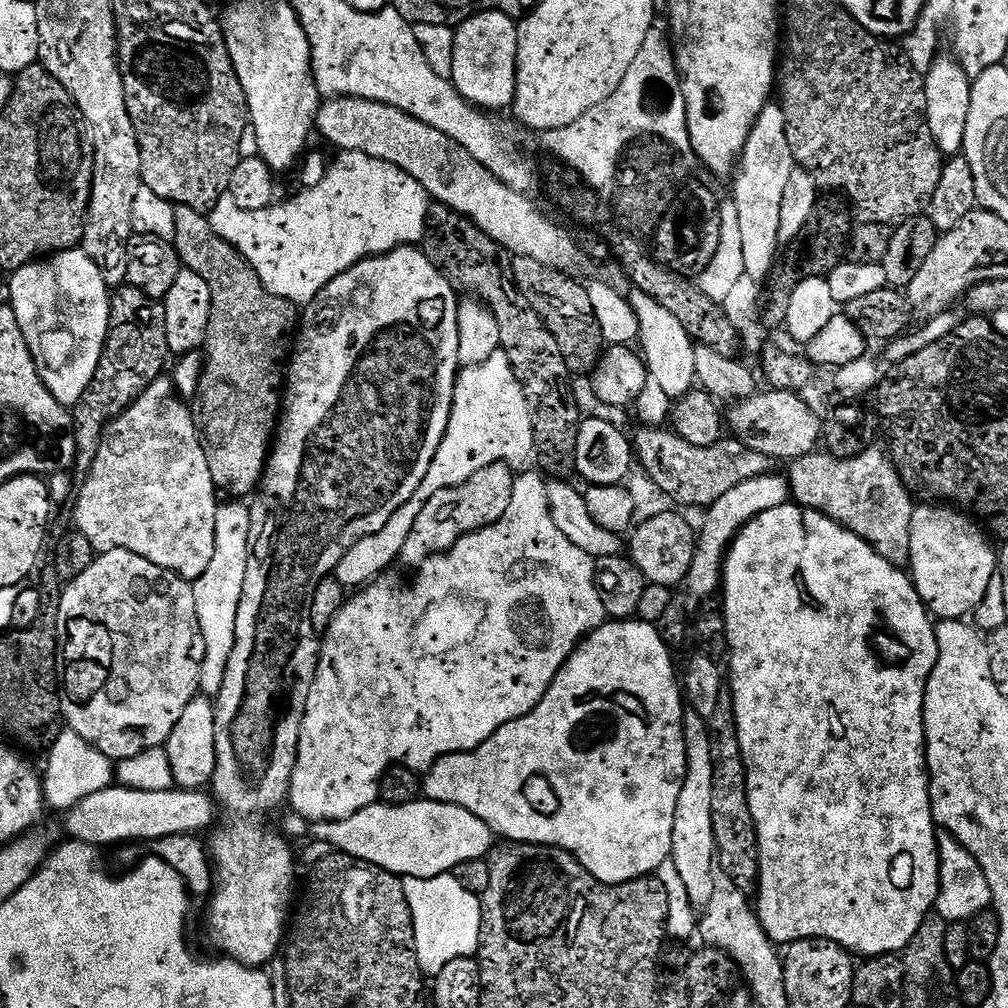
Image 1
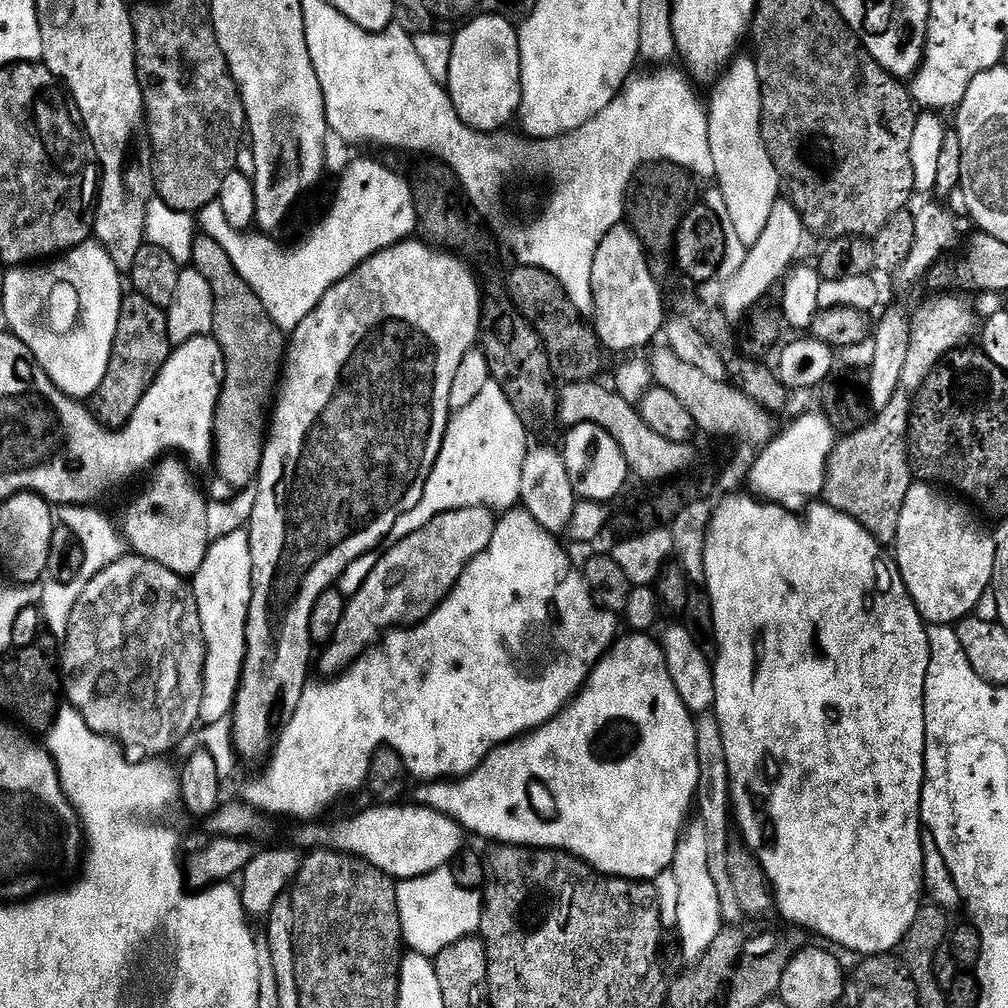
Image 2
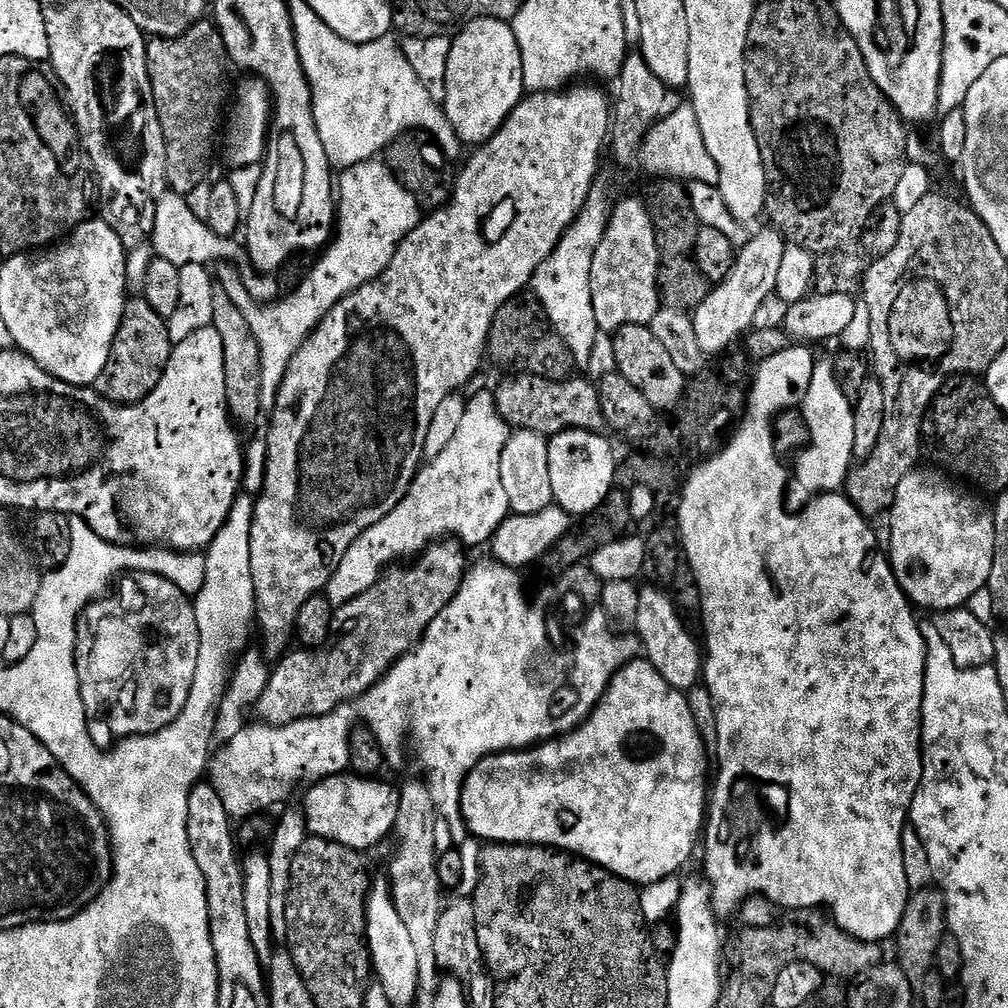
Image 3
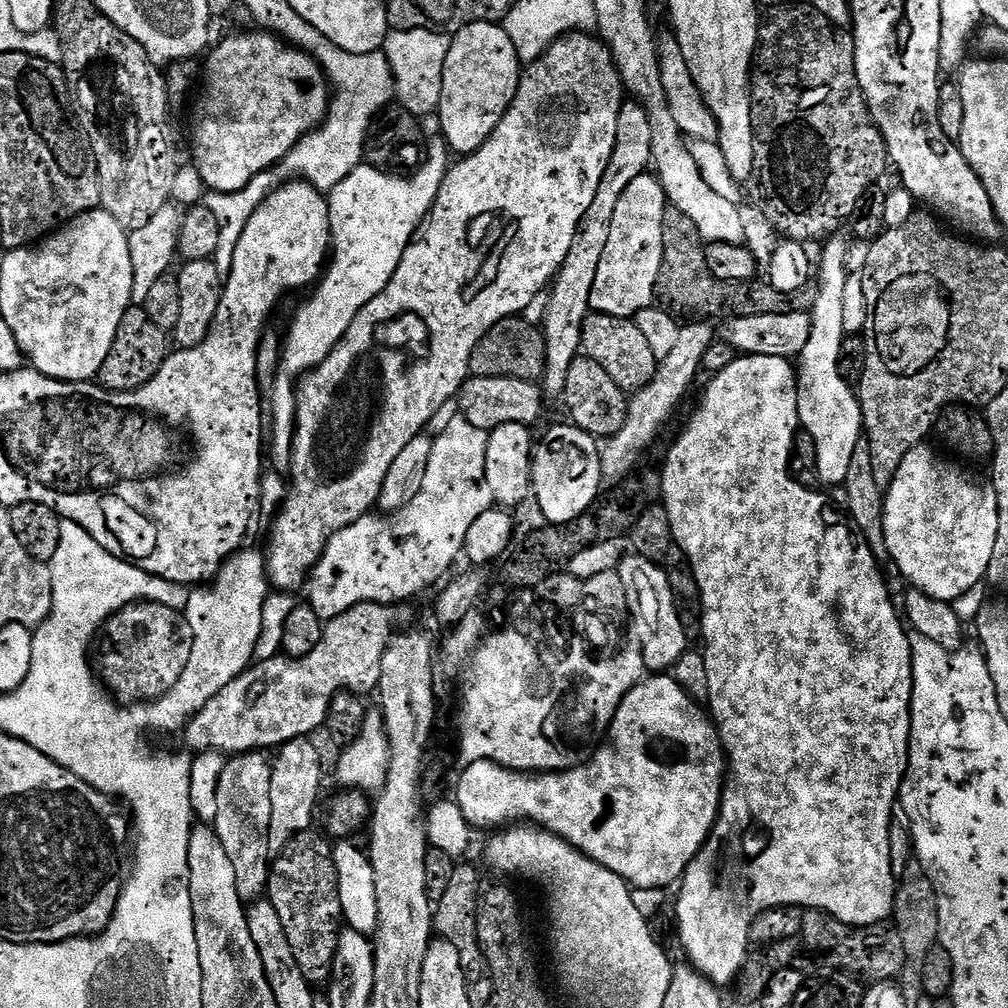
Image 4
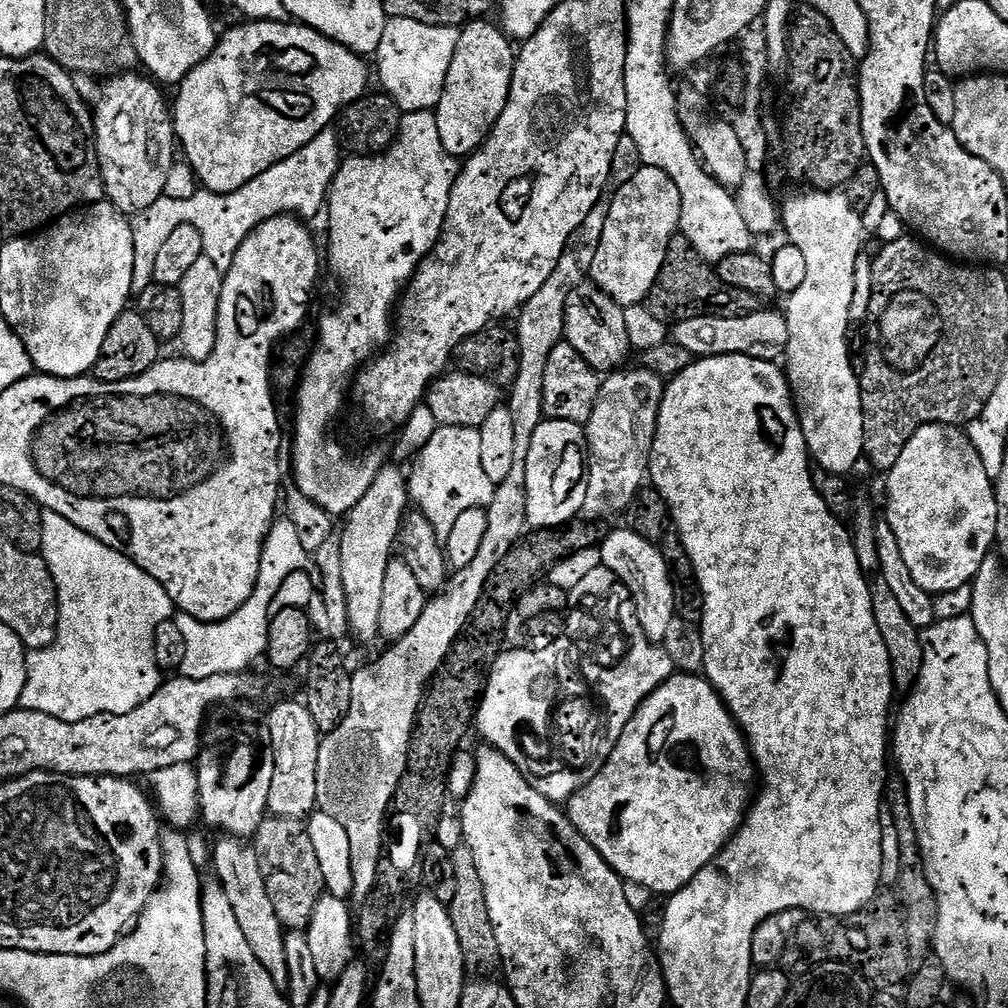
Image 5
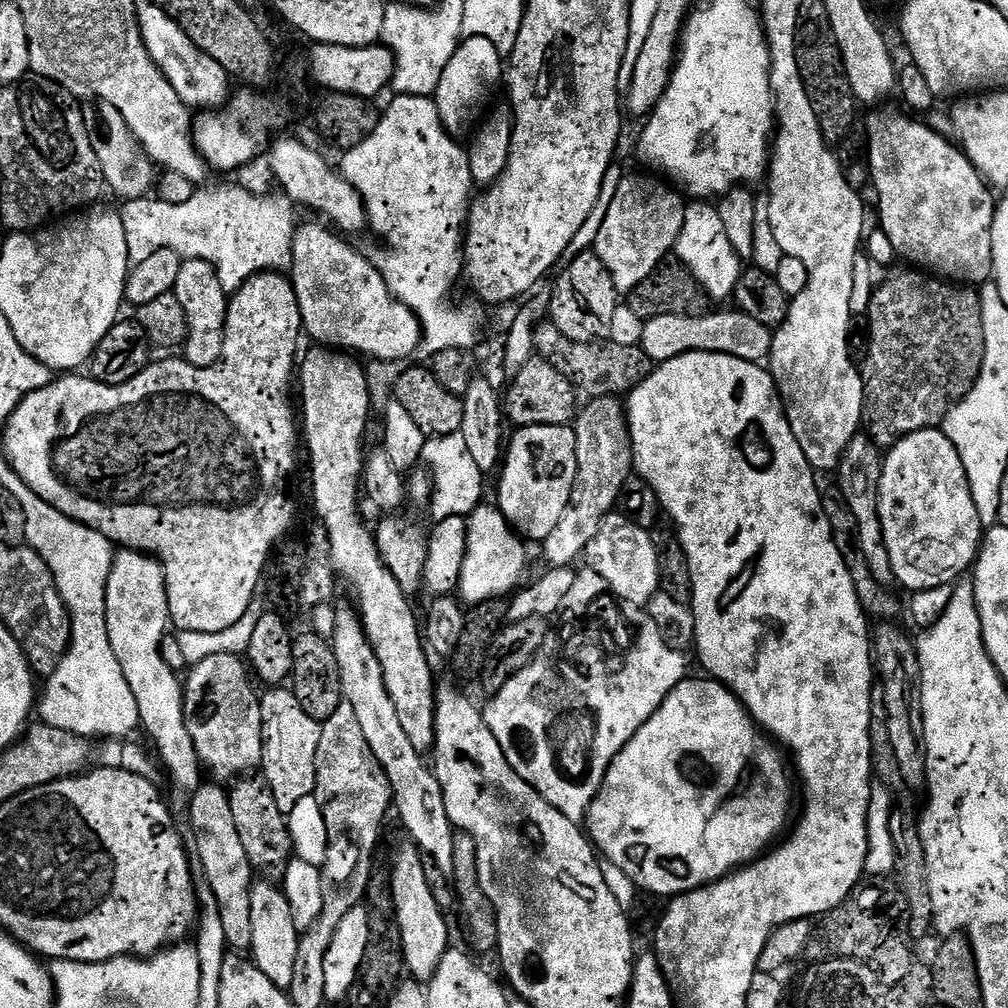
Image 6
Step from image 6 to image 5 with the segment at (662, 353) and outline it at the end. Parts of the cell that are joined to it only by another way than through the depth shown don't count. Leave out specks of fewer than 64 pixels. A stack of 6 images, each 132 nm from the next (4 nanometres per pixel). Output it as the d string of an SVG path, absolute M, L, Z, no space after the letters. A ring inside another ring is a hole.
M761 310L742 318L690 318L681 320L670 332L678 346L688 350L695 358L706 356L749 356L759 360L779 361L790 342L788 317L783 311Z

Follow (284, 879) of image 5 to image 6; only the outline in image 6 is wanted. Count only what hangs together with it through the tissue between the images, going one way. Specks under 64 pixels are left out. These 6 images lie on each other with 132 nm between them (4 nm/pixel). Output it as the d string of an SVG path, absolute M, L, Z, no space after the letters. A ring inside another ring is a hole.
M260 774L245 775L231 785L230 799L234 826L238 826L238 838L242 838L242 847L246 849L246 858L252 863L253 869L268 878L283 877L289 860L294 856L292 835L285 813L280 812L278 802L274 802L268 781Z

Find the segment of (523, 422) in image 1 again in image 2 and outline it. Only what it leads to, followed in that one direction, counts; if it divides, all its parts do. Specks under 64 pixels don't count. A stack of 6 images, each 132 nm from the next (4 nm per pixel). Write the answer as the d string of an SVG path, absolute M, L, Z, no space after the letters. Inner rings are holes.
M489 382L482 386L478 398L470 406L455 409L448 421L448 429L442 442L442 450L436 455L434 466L428 475L426 486L422 490L422 502L394 522L391 534L393 541L406 538L412 532L422 530L438 514L458 510L459 508L491 508L493 510L512 510L520 504L522 490L522 462L530 447L529 429L525 428L522 418L514 410L510 398L504 393L504 387L498 382Z

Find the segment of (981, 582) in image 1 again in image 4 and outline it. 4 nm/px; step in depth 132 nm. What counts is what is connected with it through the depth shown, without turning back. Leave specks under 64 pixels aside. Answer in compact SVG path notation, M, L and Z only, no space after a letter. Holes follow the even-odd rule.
M927 443L919 444L914 451L906 454L904 466L898 470L895 481L886 490L886 535L888 538L888 554L889 557L896 556L896 568L900 572L904 572L904 576L908 580L912 580L911 587L920 589L928 596L936 597L939 600L951 601L953 598L965 594L968 588L974 586L977 581L985 579L988 567L990 566L990 558L994 554L994 542L998 542L998 498L995 491L987 483L975 484L966 473L960 468L952 468L952 464L948 460L943 460L934 449L928 448Z

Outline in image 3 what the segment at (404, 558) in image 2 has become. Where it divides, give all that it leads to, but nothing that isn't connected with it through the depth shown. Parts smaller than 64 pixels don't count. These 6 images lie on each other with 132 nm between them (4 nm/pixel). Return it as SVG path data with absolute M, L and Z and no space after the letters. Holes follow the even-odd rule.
M445 538L433 542L415 557L409 568L400 569L392 566L385 571L370 590L358 594L350 602L339 605L332 617L332 634L322 648L311 650L289 651L287 655L271 669L268 685L258 698L254 712L266 724L289 724L295 720L303 720L305 716L325 716L342 704L354 702L363 692L373 688L387 674L397 660L401 660L407 652L419 644L428 631L430 622L446 610L446 606L458 594L464 581L464 573L470 567L470 560L464 557L465 549L455 539Z

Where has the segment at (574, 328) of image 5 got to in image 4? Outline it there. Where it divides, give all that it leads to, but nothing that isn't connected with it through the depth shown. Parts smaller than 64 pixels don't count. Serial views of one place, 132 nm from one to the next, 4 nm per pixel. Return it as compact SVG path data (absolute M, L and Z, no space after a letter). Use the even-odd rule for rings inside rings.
M601 312L589 314L581 326L581 349L583 355L590 357L618 386L625 390L644 388L654 378L658 361L654 351L646 342L642 330L638 330L635 319L623 320L617 316L607 316Z

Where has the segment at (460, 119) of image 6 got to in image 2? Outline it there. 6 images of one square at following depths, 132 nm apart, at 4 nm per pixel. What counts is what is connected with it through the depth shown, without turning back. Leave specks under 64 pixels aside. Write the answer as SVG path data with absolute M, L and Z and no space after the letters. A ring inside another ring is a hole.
M489 14L469 19L460 30L460 33L455 33L452 42L446 81L448 96L452 99L454 110L458 110L458 118L462 118L466 126L485 134L499 133L507 129L504 127L511 120L513 123L517 119L520 110L520 34L517 25L507 16Z

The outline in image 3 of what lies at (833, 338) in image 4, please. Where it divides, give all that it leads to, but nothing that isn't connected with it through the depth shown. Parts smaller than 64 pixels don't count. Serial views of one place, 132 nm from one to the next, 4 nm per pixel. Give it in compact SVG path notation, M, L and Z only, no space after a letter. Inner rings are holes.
M817 359L802 405L812 441L795 457L796 480L811 494L836 494L854 467L854 404L834 378L831 359Z

